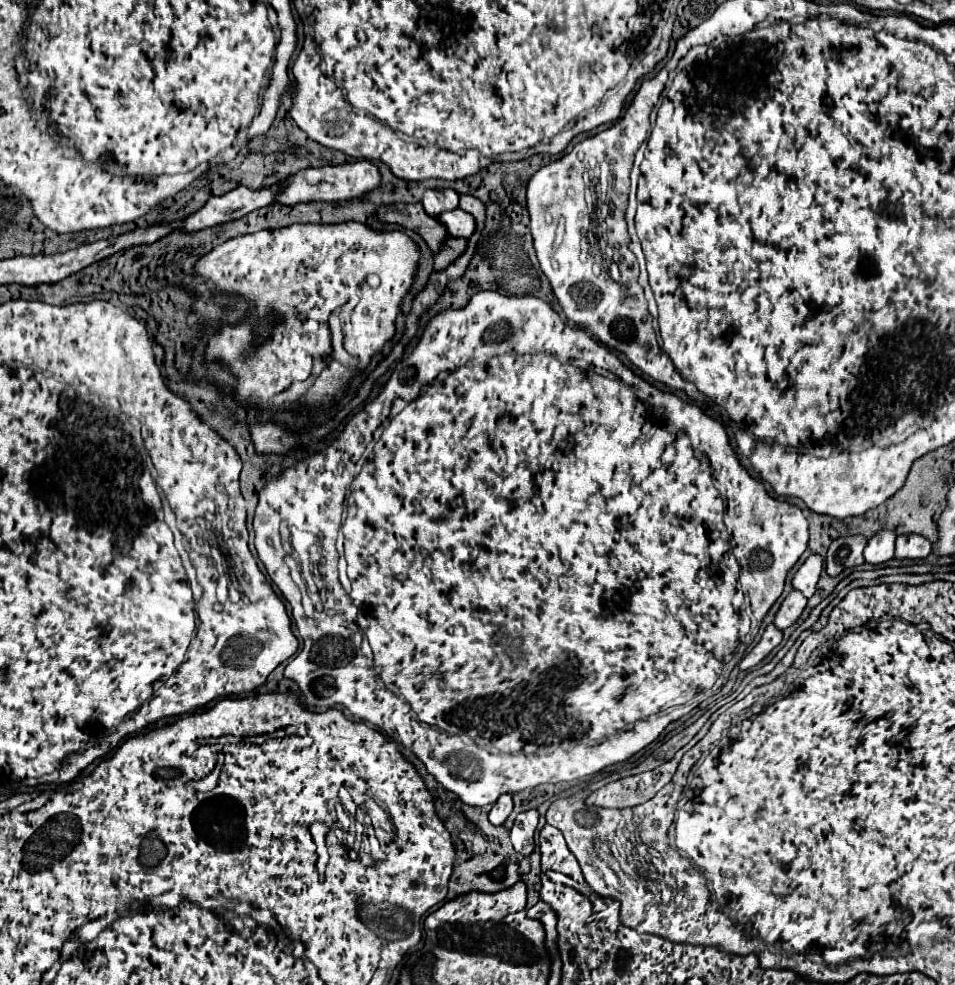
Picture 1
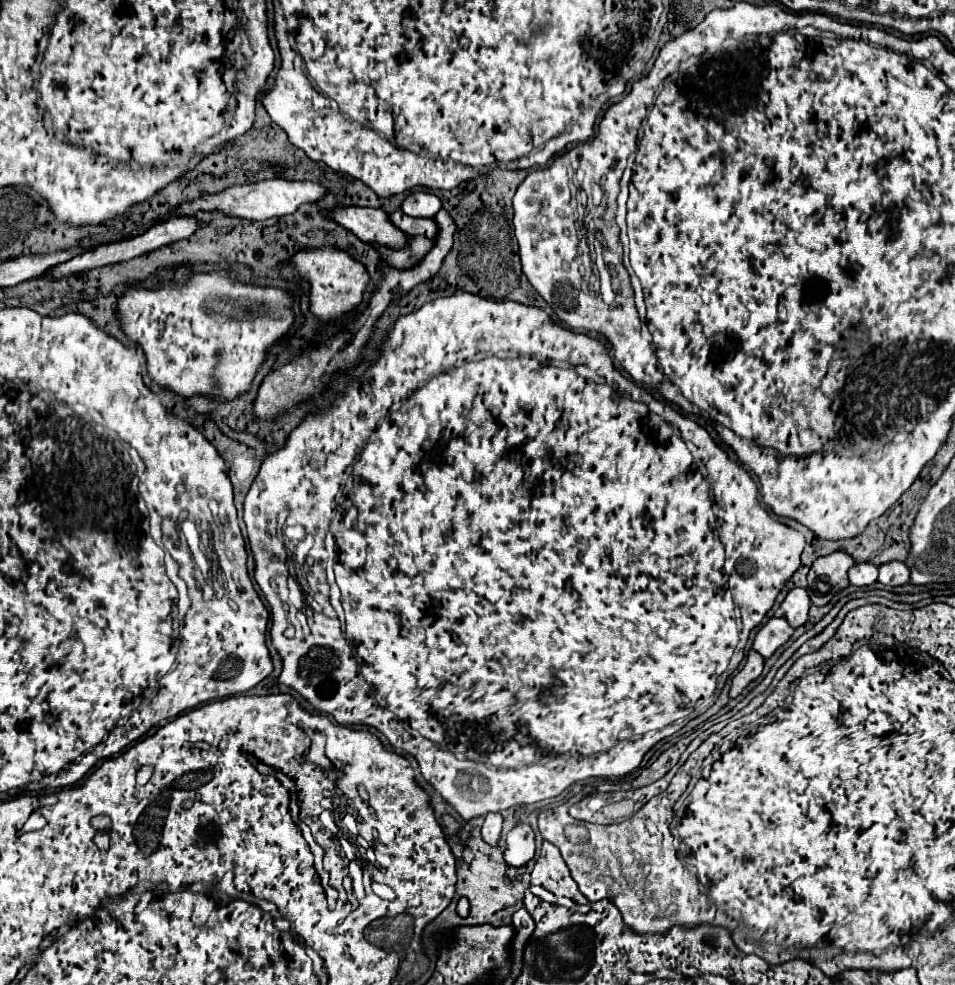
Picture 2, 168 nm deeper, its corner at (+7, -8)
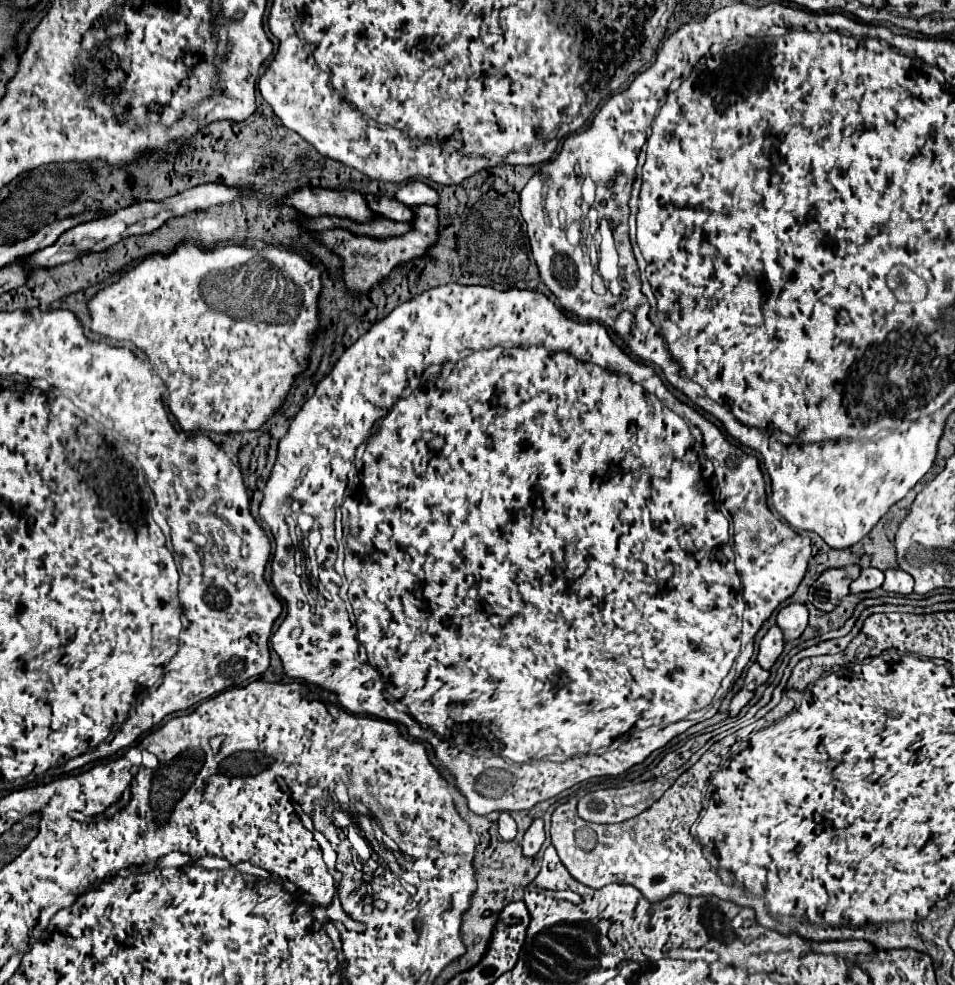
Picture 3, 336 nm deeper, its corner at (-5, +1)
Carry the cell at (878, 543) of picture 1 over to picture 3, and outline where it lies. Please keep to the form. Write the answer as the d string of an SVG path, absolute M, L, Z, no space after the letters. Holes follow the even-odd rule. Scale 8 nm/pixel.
M862 569L858 579L852 581L850 593L860 593L860 591L870 591L880 587L884 581L884 573L880 569Z

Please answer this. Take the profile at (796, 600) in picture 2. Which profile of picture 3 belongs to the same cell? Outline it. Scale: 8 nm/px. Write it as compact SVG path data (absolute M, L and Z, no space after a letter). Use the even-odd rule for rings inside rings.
M790 603L788 607L780 609L778 625L784 629L786 641L800 637L808 625L808 607L802 603Z

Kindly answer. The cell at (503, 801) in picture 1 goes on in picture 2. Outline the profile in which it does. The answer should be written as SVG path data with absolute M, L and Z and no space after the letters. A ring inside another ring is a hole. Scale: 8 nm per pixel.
M488 814L482 826L482 838L490 846L498 846L502 832L502 816L500 814Z

